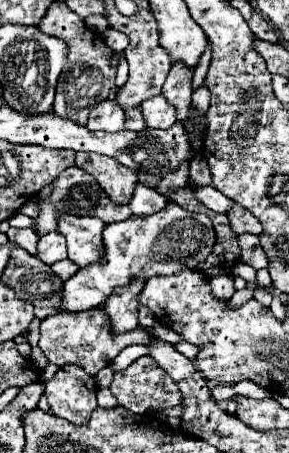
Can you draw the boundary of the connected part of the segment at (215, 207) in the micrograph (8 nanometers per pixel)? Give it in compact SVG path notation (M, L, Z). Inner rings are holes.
M199 187L195 189L195 199L199 203L203 203L207 209L215 211L215 213L225 213L233 201L229 197L225 197L223 193L219 193L215 187Z

